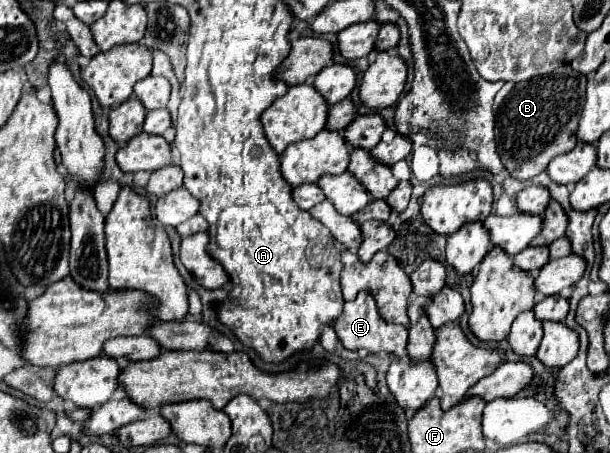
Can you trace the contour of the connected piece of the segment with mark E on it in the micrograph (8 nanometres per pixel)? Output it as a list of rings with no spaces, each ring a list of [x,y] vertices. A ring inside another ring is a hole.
[[[360,292],[356,296],[356,300],[346,302],[344,304],[344,314],[338,318],[338,322],[334,324],[334,330],[342,342],[344,348],[348,350],[368,350],[370,354],[378,354],[378,352],[388,352],[394,354],[398,358],[406,358],[406,342],[408,342],[408,330],[404,326],[396,326],[396,324],[388,324],[386,320],[382,320],[382,316],[378,314],[376,302],[368,292]]]

